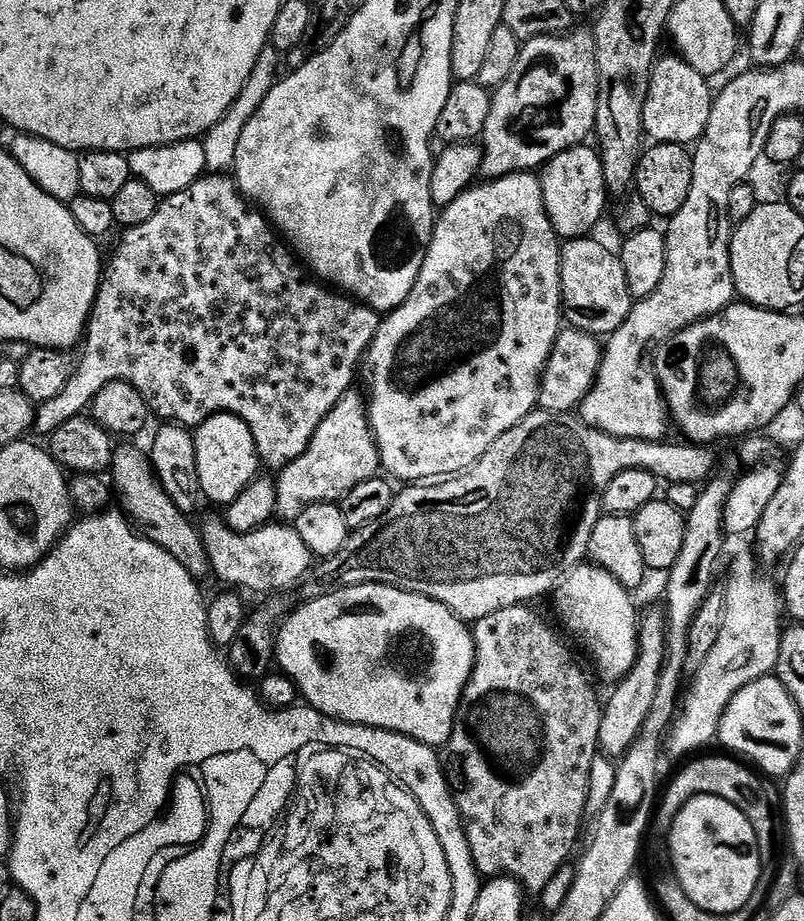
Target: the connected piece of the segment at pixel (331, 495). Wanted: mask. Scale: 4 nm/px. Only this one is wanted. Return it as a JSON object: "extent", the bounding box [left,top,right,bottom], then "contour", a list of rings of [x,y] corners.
{"extent":[276,405,381,522],"contour":[[[361,405],[352,407],[350,412],[341,412],[341,410],[342,408],[338,406],[333,408],[330,416],[326,417],[318,427],[307,451],[281,469],[279,473],[281,476],[276,480],[277,517],[292,522],[306,506],[343,501],[350,490],[366,480],[373,479],[379,473],[381,467],[379,449],[371,433],[367,413]]]}

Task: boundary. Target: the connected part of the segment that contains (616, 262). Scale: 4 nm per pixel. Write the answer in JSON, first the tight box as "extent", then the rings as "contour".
{"extent":[560,238,634,338],"contour":[[[596,238],[563,241],[560,250],[560,295],[563,307],[567,309],[567,323],[569,320],[573,329],[584,334],[593,332],[604,338],[626,322],[634,301],[619,255],[592,239]]]}

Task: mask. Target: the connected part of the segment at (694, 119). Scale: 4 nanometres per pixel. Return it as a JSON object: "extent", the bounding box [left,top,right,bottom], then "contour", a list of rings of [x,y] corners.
{"extent":[644,55,714,146],"contour":[[[661,55],[652,70],[648,97],[644,103],[644,130],[647,139],[657,144],[688,146],[693,142],[699,141],[710,122],[710,110],[712,109],[714,92],[708,89],[709,81],[702,74],[698,74],[698,70],[694,70],[694,66],[690,66],[686,61],[681,60],[679,55],[671,55]]]}

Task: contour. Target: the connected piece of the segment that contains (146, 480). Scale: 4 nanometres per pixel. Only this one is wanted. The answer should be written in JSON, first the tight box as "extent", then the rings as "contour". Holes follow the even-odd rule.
{"extent":[110,442,210,578],"contour":[[[132,442],[124,443],[126,444],[121,448],[119,445],[113,451],[110,469],[115,495],[117,492],[121,496],[119,507],[130,517],[139,535],[154,542],[162,550],[166,550],[166,554],[170,554],[178,562],[182,562],[182,566],[186,566],[191,576],[203,578],[204,575],[209,575],[210,565],[201,529],[192,528],[191,522],[188,521],[191,519],[164,492],[164,488],[153,471],[149,453],[145,449],[143,452],[142,449],[135,448]],[[114,483],[116,483],[116,488]]]}

